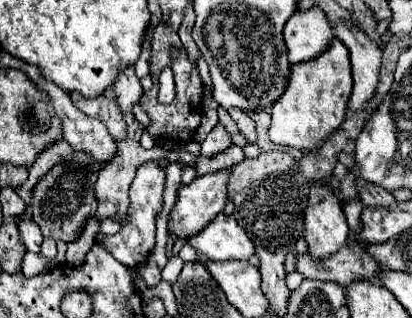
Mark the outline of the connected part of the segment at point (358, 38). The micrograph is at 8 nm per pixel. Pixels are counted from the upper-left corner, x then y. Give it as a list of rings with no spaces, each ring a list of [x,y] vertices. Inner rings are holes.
[[[353,21],[337,23],[335,37],[349,49],[353,65],[353,93],[347,103],[349,113],[363,113],[365,105],[375,97],[381,69],[381,49]]]

